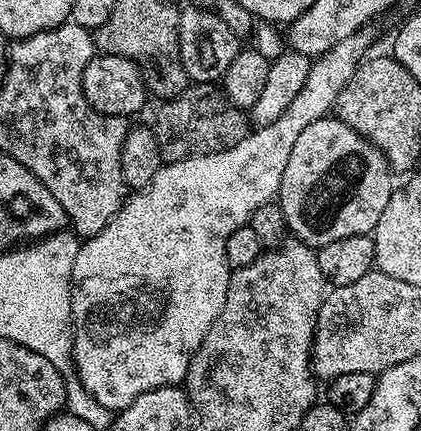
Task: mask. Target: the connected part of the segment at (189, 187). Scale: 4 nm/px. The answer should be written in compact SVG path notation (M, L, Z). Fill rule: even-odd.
M357 33L346 37L344 41L338 41L338 45L331 47L324 55L315 56L312 59L310 77L306 77L306 85L302 85L298 97L294 97L290 109L286 109L286 113L282 113L282 117L278 117L278 121L273 121L265 127L249 130L248 135L242 141L238 141L232 148L222 149L221 152L206 153L205 155L196 154L186 156L185 159L176 160L173 163L165 162L158 169L158 173L154 173L154 177L145 187L133 190L125 198L124 204L118 209L115 217L97 235L92 235L89 239L81 242L78 257L74 257L74 269L72 270L72 361L75 378L80 380L81 385L90 393L90 397L94 397L94 401L98 401L113 413L120 413L131 408L132 402L150 389L180 385L187 380L192 354L196 352L198 345L202 345L202 341L206 337L210 325L218 317L218 313L222 313L222 305L226 305L228 276L230 274L228 258L226 257L226 241L230 237L230 233L234 233L234 229L251 224L253 213L262 205L273 202L279 196L282 173L286 173L286 161L290 161L290 153L294 150L294 141L298 141L298 136L304 132L306 125L314 125L314 121L325 118L335 108L338 93L342 93L342 89L350 81L350 77L354 77L357 67L369 54L368 46L371 43L372 39L368 33Z

